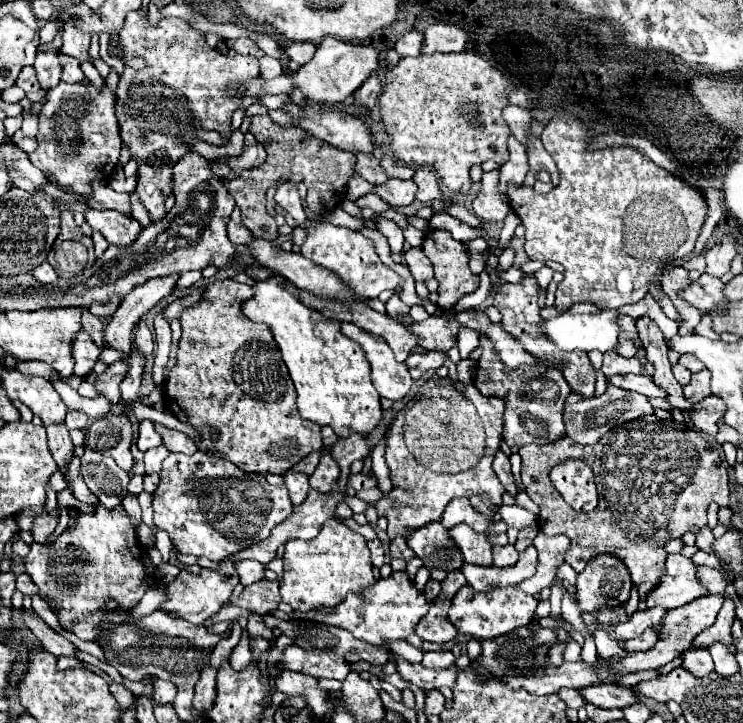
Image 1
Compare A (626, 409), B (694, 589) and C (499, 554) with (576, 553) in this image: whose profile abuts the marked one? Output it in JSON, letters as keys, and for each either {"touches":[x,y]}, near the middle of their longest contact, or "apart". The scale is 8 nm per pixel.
{"A":{"touches":[606,432]},"B":{"touches":[659,585]},"C":"apart"}

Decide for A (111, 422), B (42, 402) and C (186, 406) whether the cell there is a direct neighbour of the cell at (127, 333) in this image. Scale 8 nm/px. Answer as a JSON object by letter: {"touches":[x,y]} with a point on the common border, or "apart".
{"A":"apart","B":"apart","C":"apart"}

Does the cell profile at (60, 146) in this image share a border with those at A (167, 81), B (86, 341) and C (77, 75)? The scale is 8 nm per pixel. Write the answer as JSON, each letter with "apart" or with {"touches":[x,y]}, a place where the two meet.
{"A":{"touches":[118,123]},"B":"apart","C":{"touches":[74,84]}}

